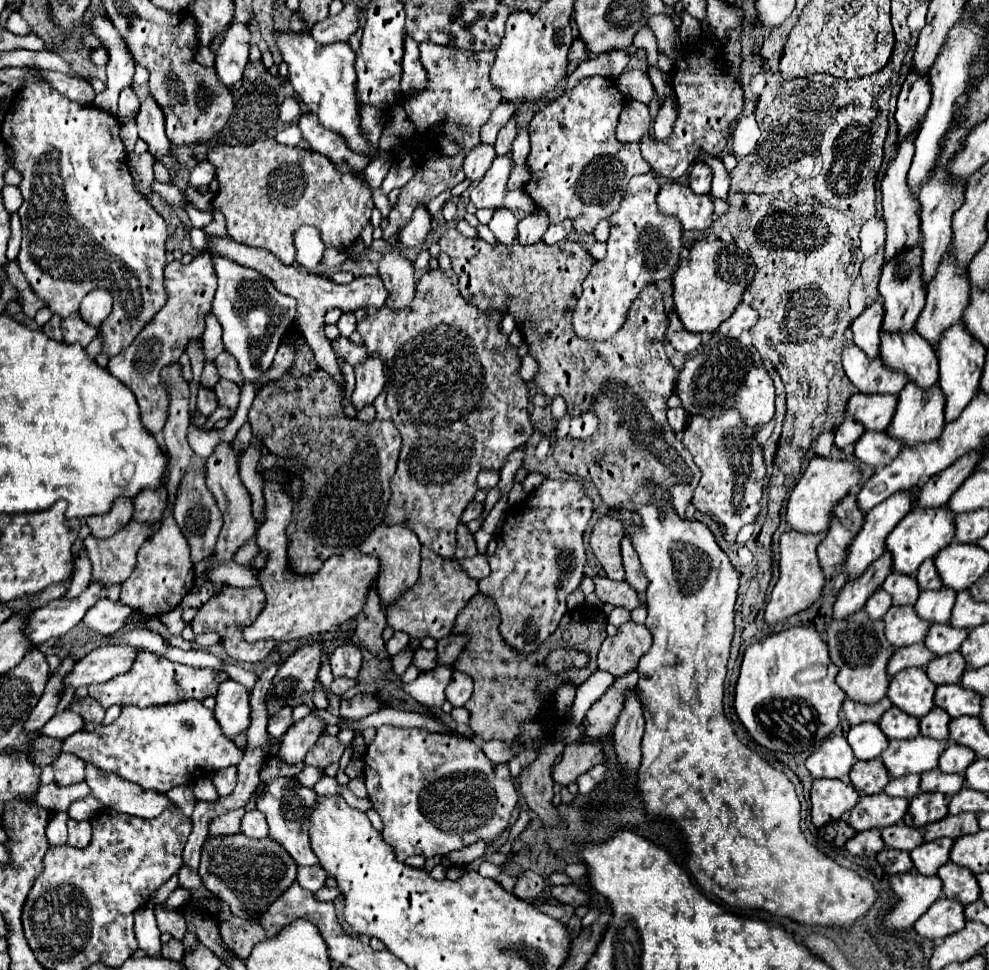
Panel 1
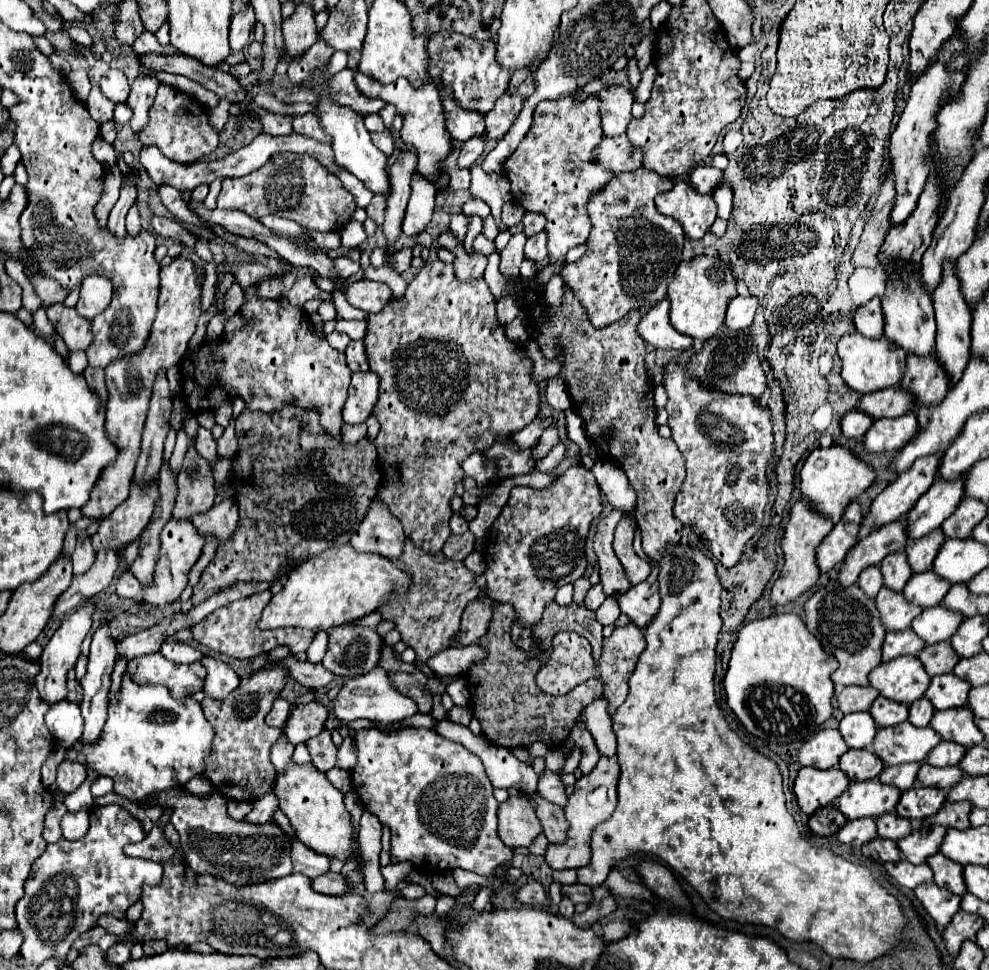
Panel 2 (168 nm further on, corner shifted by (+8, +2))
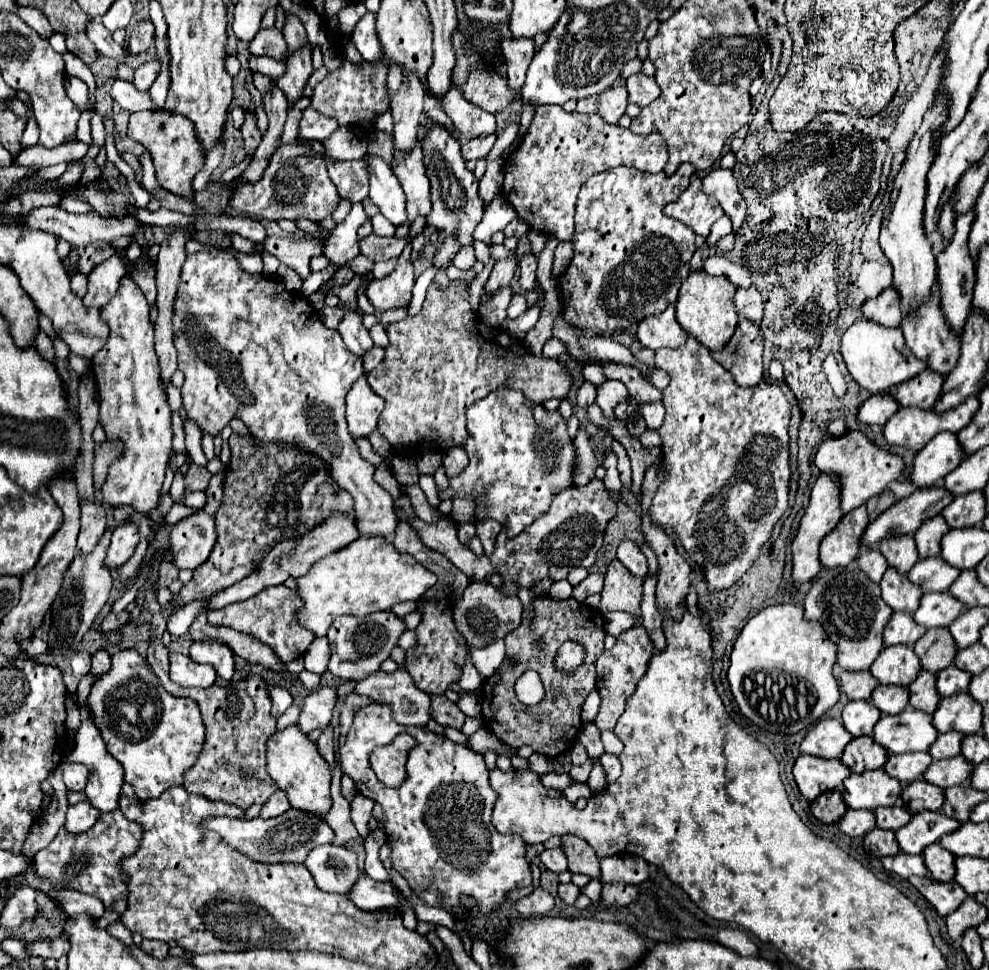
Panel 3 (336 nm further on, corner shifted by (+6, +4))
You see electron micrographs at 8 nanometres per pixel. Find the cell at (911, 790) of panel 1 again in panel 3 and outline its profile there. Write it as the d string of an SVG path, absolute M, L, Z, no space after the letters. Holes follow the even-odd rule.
M906 752L902 756L890 756L884 770L900 780L902 784L910 784L918 778L922 778L924 770L930 766L932 756L928 752Z

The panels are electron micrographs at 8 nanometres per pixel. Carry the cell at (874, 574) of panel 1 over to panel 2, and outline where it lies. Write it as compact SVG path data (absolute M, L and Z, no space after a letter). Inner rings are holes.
M902 520L890 522L888 526L870 532L848 552L844 566L838 574L838 584L840 586L856 584L862 570L866 570L868 566L876 566L892 552L902 552L906 548L906 542L908 538Z

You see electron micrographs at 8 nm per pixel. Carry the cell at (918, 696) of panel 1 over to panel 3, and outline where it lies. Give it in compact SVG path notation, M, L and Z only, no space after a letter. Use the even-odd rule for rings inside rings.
M896 644L894 648L882 648L878 658L870 666L870 672L874 674L874 678L878 678L880 684L908 686L918 676L920 668L920 660L914 654L912 646Z

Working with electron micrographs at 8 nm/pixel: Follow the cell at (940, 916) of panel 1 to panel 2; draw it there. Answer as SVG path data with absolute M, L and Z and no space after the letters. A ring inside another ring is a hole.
M934 882L918 886L914 894L924 906L924 910L934 918L938 930L944 930L954 918L954 914L960 910L960 896L952 894L946 888L938 888Z

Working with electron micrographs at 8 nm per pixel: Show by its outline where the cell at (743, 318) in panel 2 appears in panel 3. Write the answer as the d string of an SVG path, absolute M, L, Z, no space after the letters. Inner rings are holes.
M750 286L750 288L738 288L738 290L736 290L734 304L736 304L736 308L738 308L740 318L748 318L748 320L752 320L754 324L760 324L764 304L762 304L760 292L758 292L754 286Z

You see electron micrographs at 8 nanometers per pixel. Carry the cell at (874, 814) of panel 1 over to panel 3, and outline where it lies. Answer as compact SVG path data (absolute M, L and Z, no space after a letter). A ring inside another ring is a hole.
M868 770L862 774L852 774L844 780L844 800L850 808L874 810L878 806L894 806L902 786L892 776L880 770Z

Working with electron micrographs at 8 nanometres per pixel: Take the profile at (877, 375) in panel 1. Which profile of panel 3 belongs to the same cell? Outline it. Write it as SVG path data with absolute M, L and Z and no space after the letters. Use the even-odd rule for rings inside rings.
M862 318L860 322L852 324L842 336L842 356L848 364L850 374L854 380L866 388L870 394L888 392L890 388L914 378L916 374L924 372L928 366L926 362L918 360L904 342L900 328L882 328L872 320Z

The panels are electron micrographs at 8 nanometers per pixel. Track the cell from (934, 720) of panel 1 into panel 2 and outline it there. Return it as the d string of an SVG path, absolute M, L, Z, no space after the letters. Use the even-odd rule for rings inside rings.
M922 696L920 700L910 704L910 718L908 718L908 722L914 724L914 726L928 726L930 720L932 720L932 714L934 714L932 702L926 696Z

